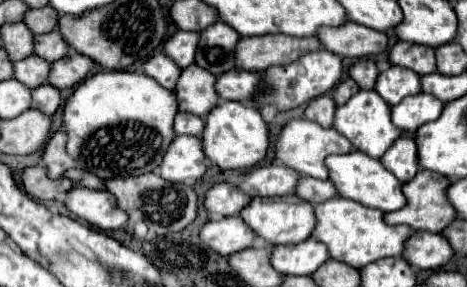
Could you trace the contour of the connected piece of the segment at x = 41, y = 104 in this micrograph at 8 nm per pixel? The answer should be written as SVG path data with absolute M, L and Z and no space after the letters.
M42 85L32 91L32 109L44 111L46 115L54 115L60 103L60 91L52 85Z

